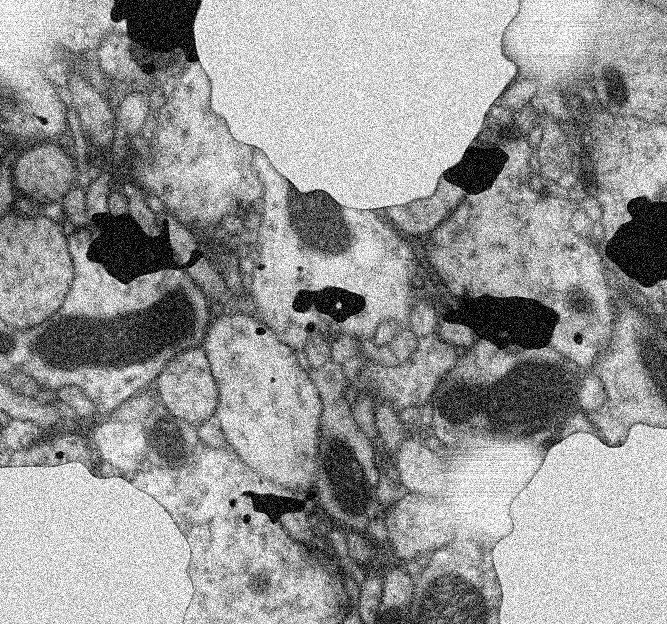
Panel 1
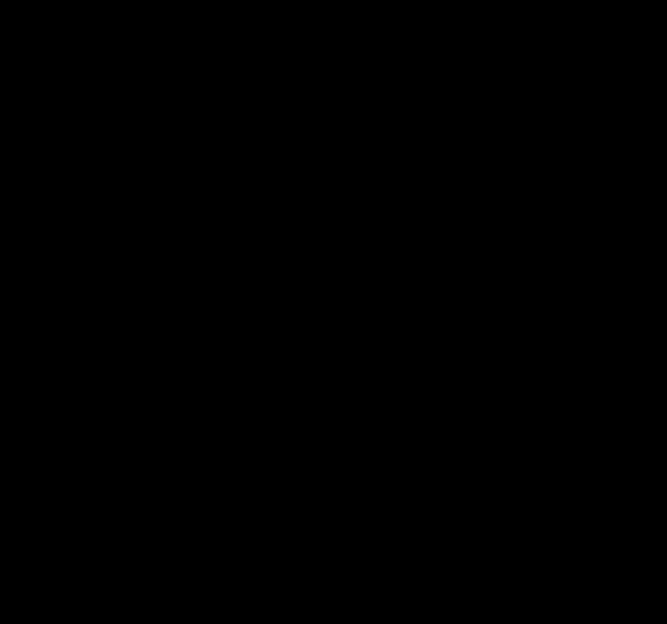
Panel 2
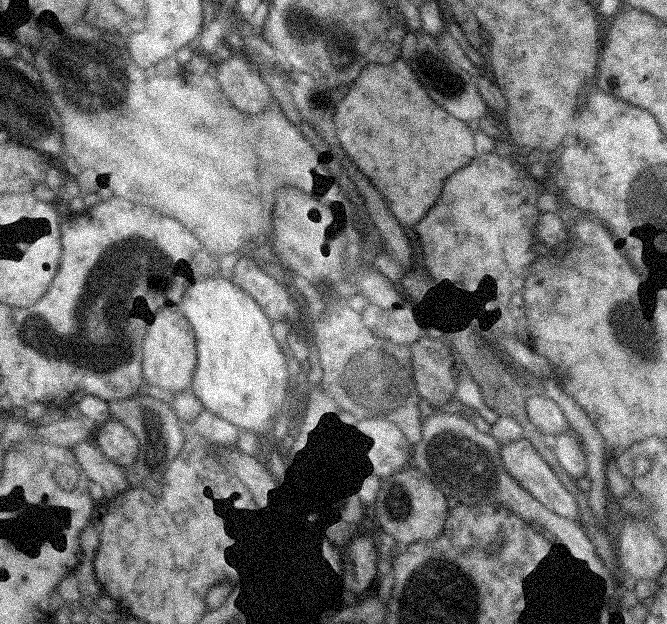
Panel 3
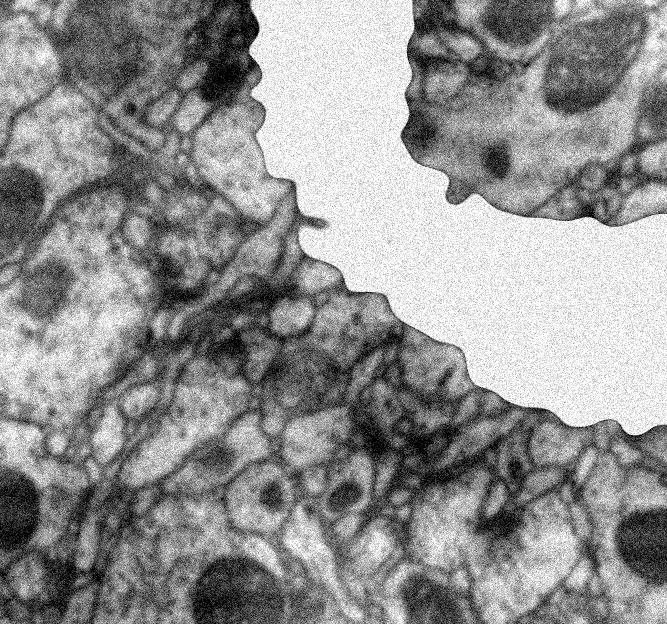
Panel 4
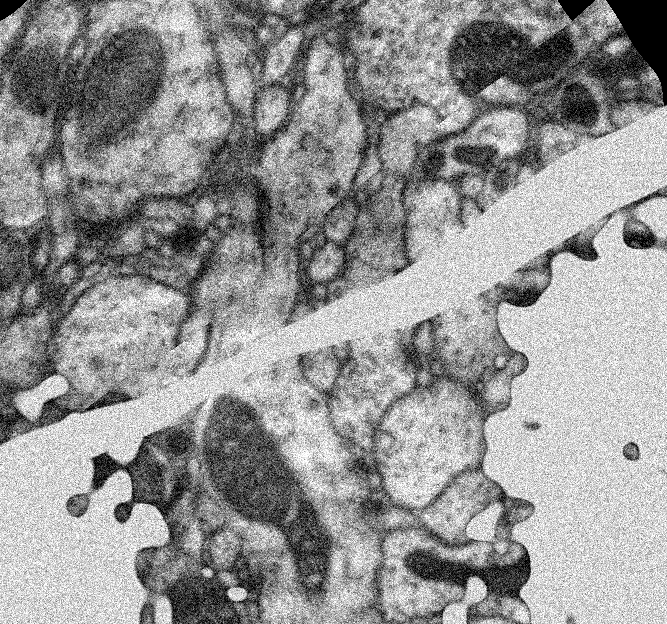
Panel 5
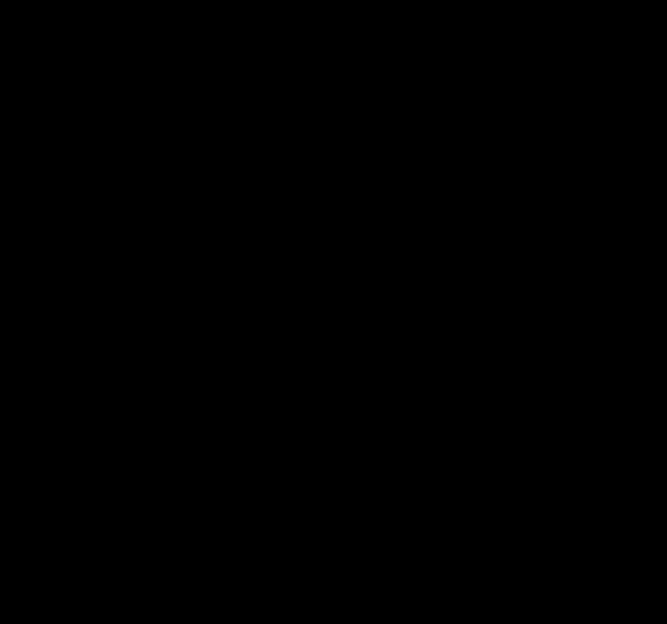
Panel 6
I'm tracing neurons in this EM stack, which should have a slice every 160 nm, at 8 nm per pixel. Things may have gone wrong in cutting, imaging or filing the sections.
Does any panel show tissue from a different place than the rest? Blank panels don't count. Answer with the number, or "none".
none

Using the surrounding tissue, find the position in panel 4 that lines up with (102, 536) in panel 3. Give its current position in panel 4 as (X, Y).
(564, 536)

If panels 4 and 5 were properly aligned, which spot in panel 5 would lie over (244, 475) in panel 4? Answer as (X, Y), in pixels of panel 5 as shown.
(393, 135)

